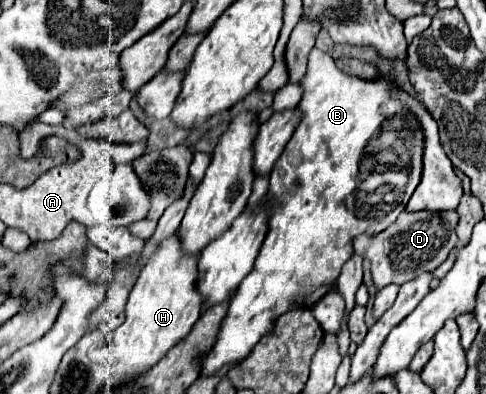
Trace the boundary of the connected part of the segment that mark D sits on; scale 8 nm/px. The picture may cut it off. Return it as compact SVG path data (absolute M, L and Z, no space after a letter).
M403 212L389 228L381 234L361 234L355 238L355 254L369 260L371 276L377 288L385 288L389 284L403 284L411 278L427 270L435 270L449 254L449 250L457 244L455 238L455 212Z

